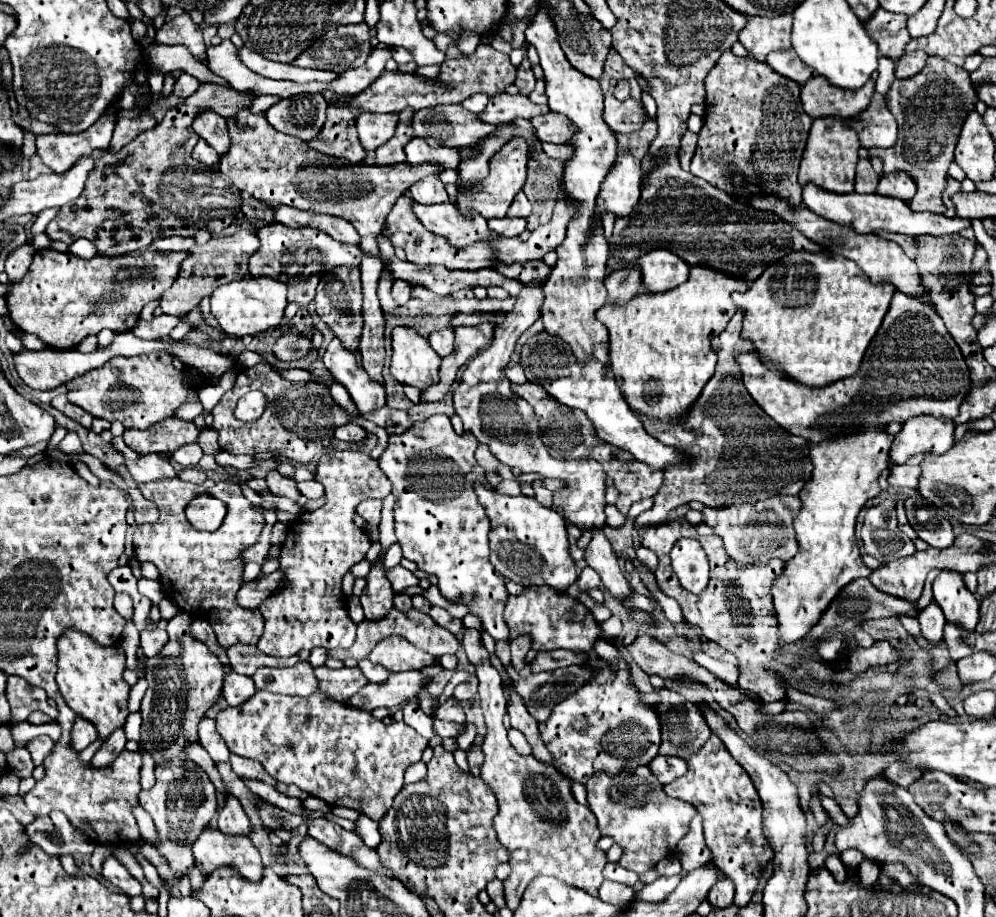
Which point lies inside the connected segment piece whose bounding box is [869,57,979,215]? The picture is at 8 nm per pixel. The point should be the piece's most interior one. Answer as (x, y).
(930, 107)

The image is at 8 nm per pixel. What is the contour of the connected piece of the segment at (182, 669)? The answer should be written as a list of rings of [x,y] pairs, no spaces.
[[[179,611],[173,619],[167,621],[167,631],[169,633],[169,653],[175,655],[175,657],[165,657],[165,649],[161,655],[153,657],[147,661],[147,671],[145,671],[145,677],[149,681],[149,689],[141,701],[141,717],[143,717],[143,725],[141,725],[141,739],[139,739],[139,745],[151,753],[151,757],[155,759],[155,765],[161,765],[163,761],[167,759],[181,759],[181,761],[187,761],[187,755],[185,755],[185,745],[187,743],[197,743],[197,725],[199,721],[205,717],[205,713],[221,699],[221,687],[223,687],[223,677],[225,677],[225,669],[221,665],[221,661],[207,649],[207,645],[199,643],[191,633],[189,633],[189,627],[191,627],[191,617],[185,615],[183,611]]]

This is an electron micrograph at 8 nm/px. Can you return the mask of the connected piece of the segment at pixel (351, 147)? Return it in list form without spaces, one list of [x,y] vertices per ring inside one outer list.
[[[335,105],[327,107],[325,127],[321,129],[321,135],[309,143],[309,147],[333,157],[349,159],[351,163],[361,163],[367,157],[367,151],[357,137],[355,115],[349,109]]]

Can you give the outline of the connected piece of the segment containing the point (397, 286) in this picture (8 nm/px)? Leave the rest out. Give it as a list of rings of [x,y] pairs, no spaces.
[[[395,281],[395,283],[393,283],[393,289],[391,289],[391,295],[393,295],[393,299],[395,299],[399,305],[407,303],[407,301],[411,299],[411,285],[405,283],[405,281]]]

